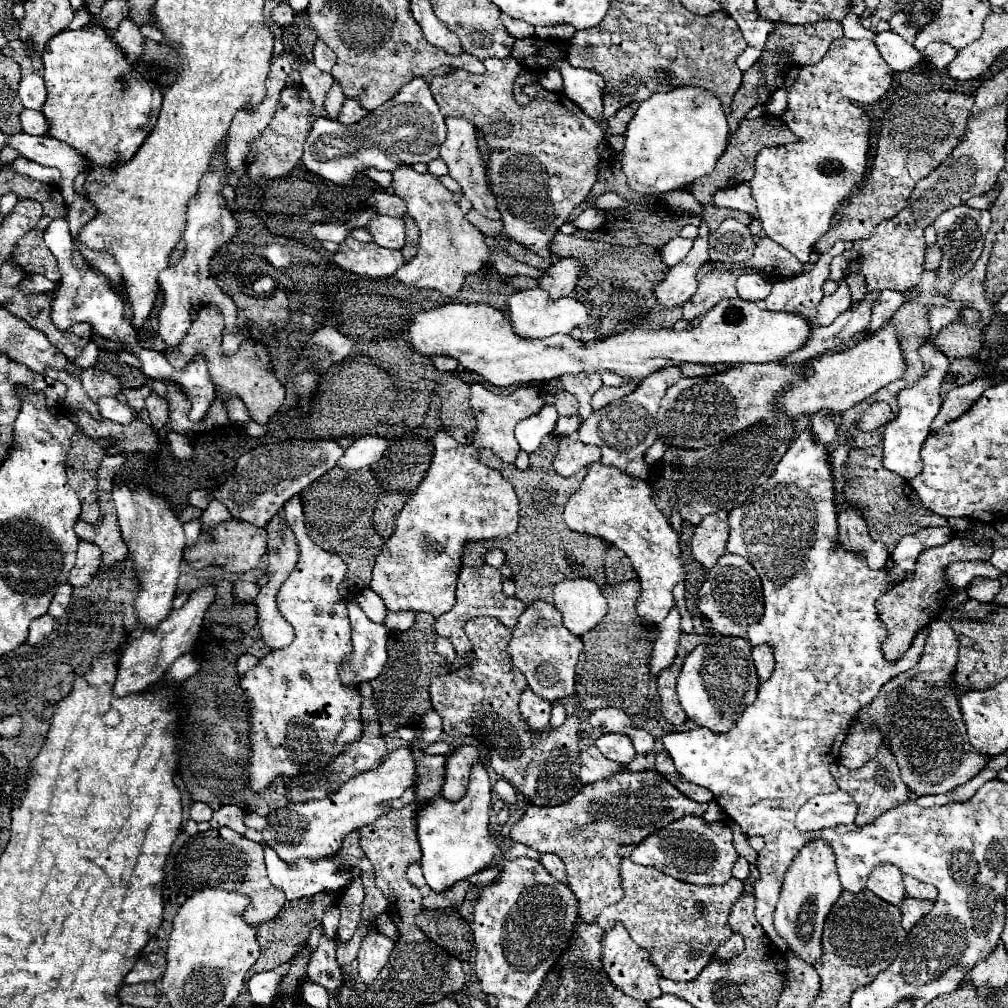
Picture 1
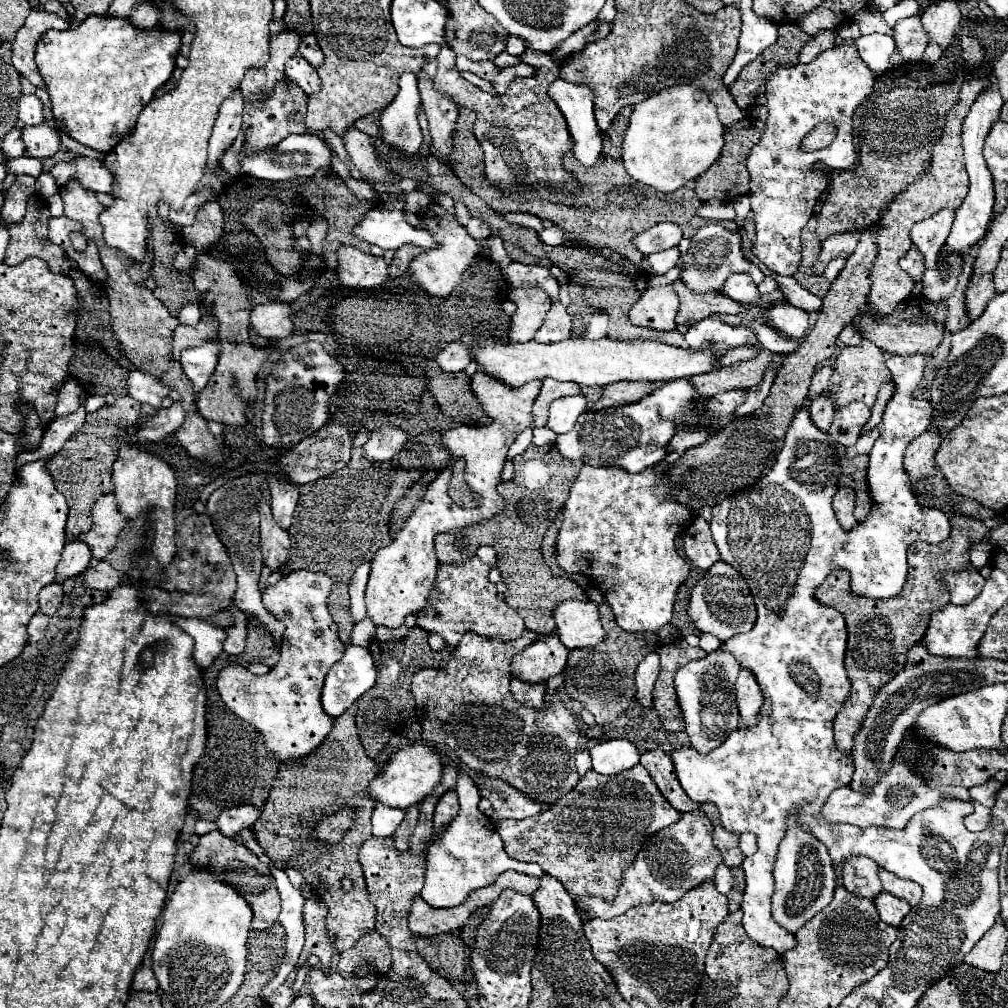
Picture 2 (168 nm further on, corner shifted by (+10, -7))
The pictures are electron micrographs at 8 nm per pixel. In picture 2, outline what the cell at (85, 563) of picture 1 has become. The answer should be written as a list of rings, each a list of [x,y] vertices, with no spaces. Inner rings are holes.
[[[75,539],[75,541],[69,541],[63,549],[63,555],[61,555],[61,561],[57,565],[57,575],[55,575],[55,581],[57,583],[63,583],[65,579],[69,577],[77,577],[85,571],[85,567],[89,565],[91,561],[91,551],[87,547],[87,543]]]

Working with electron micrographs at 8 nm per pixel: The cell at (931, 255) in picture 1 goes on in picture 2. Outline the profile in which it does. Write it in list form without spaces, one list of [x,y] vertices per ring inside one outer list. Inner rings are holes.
[[[913,245],[913,247],[909,249],[909,253],[899,261],[899,265],[901,265],[901,269],[907,271],[915,281],[921,281],[923,271],[925,271],[925,265],[923,265],[923,253],[921,253],[915,245]]]

